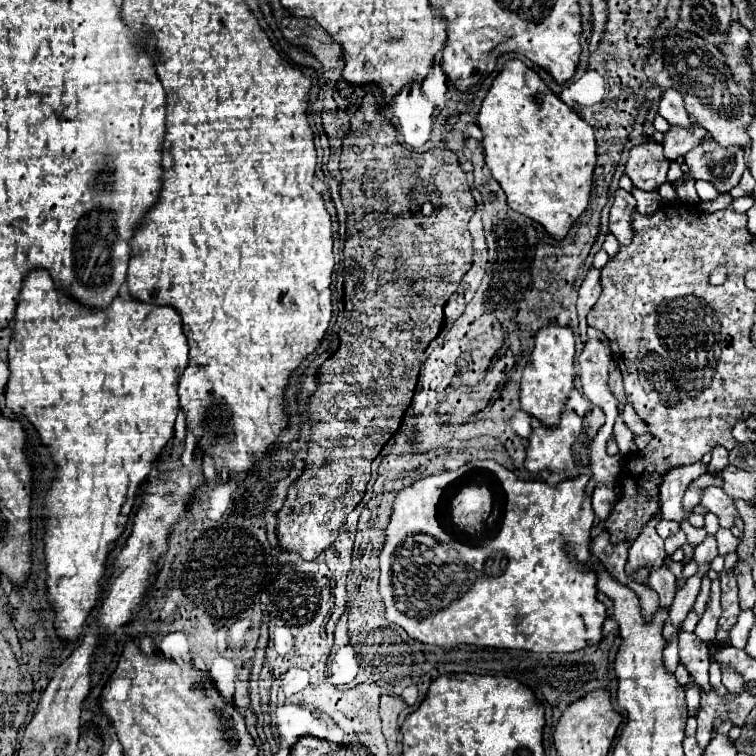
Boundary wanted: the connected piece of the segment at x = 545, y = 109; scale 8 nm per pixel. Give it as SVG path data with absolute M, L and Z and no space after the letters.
M518 58L508 60L502 72L494 78L492 86L488 88L478 114L478 126L482 130L486 164L494 180L506 192L510 208L540 222L546 228L546 232L556 240L564 238L572 222L588 206L592 170L596 166L596 140L592 126L586 120L582 120L582 116L576 114L570 106L566 106L542 82L542 78Z

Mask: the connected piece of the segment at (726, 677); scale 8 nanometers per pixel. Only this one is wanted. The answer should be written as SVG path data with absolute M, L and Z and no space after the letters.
M732 668L722 670L722 684L730 692L740 692L740 688L744 688L744 680L740 680L740 676L736 676L736 672L732 672Z

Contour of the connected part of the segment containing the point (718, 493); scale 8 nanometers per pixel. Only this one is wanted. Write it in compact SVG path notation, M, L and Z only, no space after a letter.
M716 486L702 488L700 504L720 518L720 526L722 528L732 528L734 526L736 508L734 508L732 498L722 488L716 488Z

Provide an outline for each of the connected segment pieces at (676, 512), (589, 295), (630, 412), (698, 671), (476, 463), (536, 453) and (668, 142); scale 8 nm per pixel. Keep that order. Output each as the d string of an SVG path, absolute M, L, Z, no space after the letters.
M702 462L670 468L660 484L660 506L663 519L680 523L684 519L682 498L689 484L706 472Z
M590 268L582 286L580 286L578 292L578 302L576 302L576 308L578 308L578 320L579 320L579 332L582 336L582 342L588 340L587 336L587 315L588 310L594 306L594 302L600 298L602 294L602 284L600 284L600 272L598 268Z
M624 404L624 422L626 422L626 426L628 426L634 434L644 434L644 432L648 432L646 422L634 412L634 408L632 408L630 404Z
M680 632L678 646L680 646L680 662L694 676L696 684L702 690L708 690L710 688L710 682L708 682L708 668L710 668L708 644L702 642L692 632Z
M588 340L584 344L580 358L578 358L578 378L582 382L582 390L594 402L594 406L600 406L606 414L604 426L598 430L596 438L590 442L591 472L589 474L564 480L556 486L548 486L546 482L518 480L510 470L506 470L504 466L500 466L494 460L472 460L454 472L440 472L440 474L420 478L412 486L406 486L396 494L396 500L392 506L392 516L386 526L384 548L380 550L380 594L382 594L384 606L386 606L386 618L390 622L398 624L400 628L404 628L410 638L414 638L422 644L434 644L434 646L474 644L474 646L516 648L516 650L530 650L530 652L574 652L574 650L580 650L580 648L586 648L586 646L600 642L602 622L606 620L606 608L596 598L596 574L592 570L584 570L584 566L590 566L588 544L590 544L590 528L594 524L594 511L591 506L593 488L600 482L616 481L622 470L623 462L619 454L609 456L606 452L606 442L612 436L612 426L618 416L616 398L612 396L612 392L606 386L608 384L608 362L610 362L610 350L606 350L606 346L600 340Z
M562 412L560 424L558 426L542 426L536 424L528 436L528 446L526 446L526 460L524 466L528 472L540 472L540 470L550 470L550 472L562 472L568 470L576 476L576 464L574 464L574 454L572 454L572 444L576 436L582 432L582 418L576 412Z
M692 122L688 128L682 126L670 126L668 132L664 132L664 156L668 156L668 160L676 160L680 156L684 156L686 152L690 152L708 132Z

